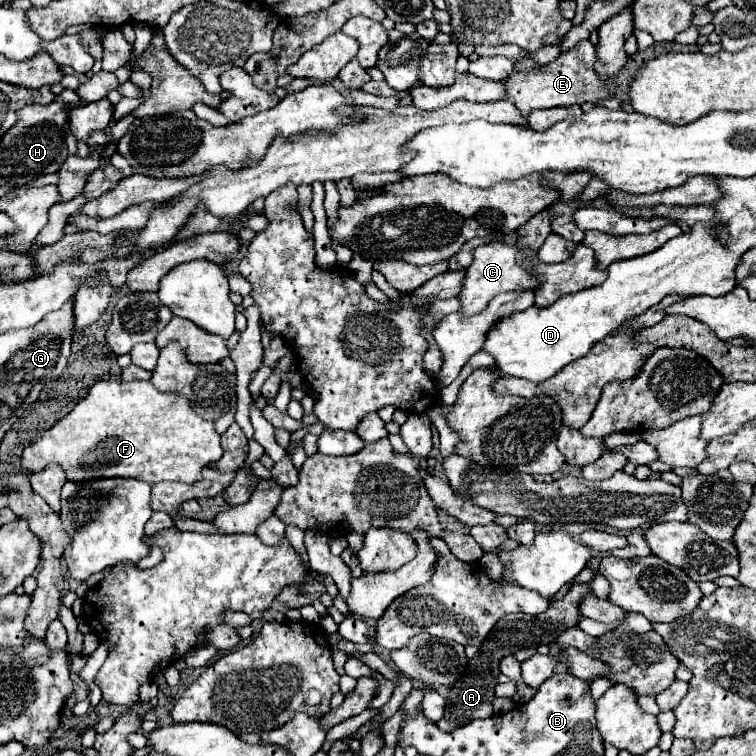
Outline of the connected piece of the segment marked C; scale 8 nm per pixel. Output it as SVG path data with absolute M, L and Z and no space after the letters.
M490 243L474 249L474 259L466 267L466 281L462 281L462 293L460 299L460 313L462 315L476 315L480 313L498 293L504 291L518 291L518 289L536 289L540 285L538 277L534 275L534 267L530 273L522 269L516 263L516 247L504 245L504 243Z

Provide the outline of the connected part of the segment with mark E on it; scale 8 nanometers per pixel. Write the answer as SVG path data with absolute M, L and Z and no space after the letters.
M586 39L582 45L574 45L570 53L560 53L558 59L552 63L542 65L540 69L518 73L514 71L506 81L506 101L514 103L518 111L528 117L532 109L550 109L550 107L566 107L566 105L582 105L586 101L594 103L600 99L606 99L614 93L614 87L608 81L600 81L598 75L594 73L594 59L596 59L596 49L594 45Z

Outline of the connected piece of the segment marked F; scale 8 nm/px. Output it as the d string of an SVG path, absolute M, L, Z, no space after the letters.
M98 381L90 393L76 403L70 415L64 415L42 435L42 439L22 451L22 467L30 473L40 473L50 463L56 463L64 469L68 481L134 477L148 481L150 485L160 481L194 483L202 479L202 469L220 457L220 435L214 431L214 423L194 413L188 399L180 395L174 397L174 393L162 393L150 381Z

